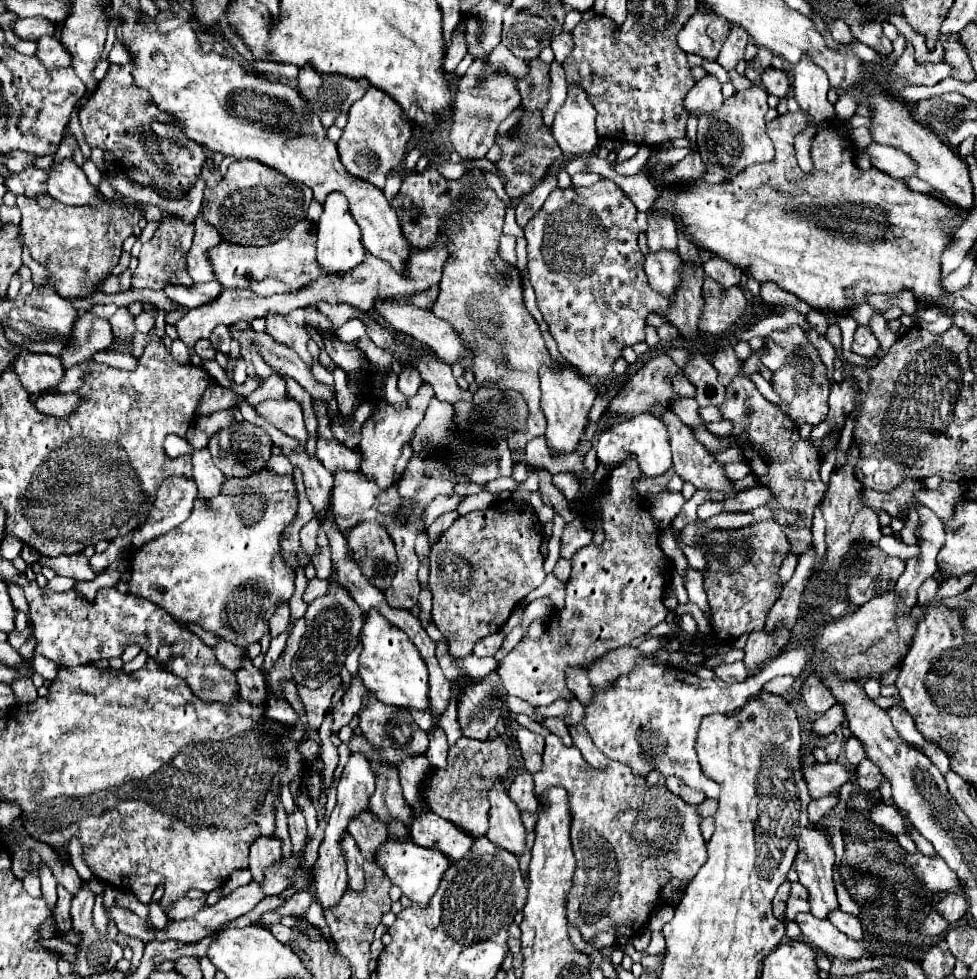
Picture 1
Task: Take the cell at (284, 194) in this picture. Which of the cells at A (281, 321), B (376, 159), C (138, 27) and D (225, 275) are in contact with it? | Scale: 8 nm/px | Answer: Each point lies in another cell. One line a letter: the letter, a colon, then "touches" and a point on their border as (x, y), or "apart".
A: apart
B: apart
C: touches (280, 173)
D: touches (265, 244)

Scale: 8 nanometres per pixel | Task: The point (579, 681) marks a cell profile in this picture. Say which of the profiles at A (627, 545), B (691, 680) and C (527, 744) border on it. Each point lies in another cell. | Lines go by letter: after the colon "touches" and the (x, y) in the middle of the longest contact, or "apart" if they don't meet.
A: touches (566, 680)
B: touches (593, 697)
C: apart

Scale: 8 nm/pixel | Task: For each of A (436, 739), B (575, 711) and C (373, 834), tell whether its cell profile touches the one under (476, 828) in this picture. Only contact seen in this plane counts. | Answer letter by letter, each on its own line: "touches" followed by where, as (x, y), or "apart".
A: touches (446, 761)
B: apart
C: apart

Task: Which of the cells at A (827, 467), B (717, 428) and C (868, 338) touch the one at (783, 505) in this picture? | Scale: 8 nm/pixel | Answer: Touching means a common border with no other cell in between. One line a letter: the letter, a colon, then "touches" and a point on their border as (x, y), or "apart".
A: touches (819, 475)
B: touches (733, 424)
C: apart

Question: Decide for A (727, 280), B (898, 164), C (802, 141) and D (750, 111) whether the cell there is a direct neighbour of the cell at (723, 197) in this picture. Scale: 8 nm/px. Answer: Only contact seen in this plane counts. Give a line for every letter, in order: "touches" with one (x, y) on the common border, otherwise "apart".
A: touches (731, 264)
B: touches (888, 174)
C: touches (810, 150)
D: touches (750, 164)

